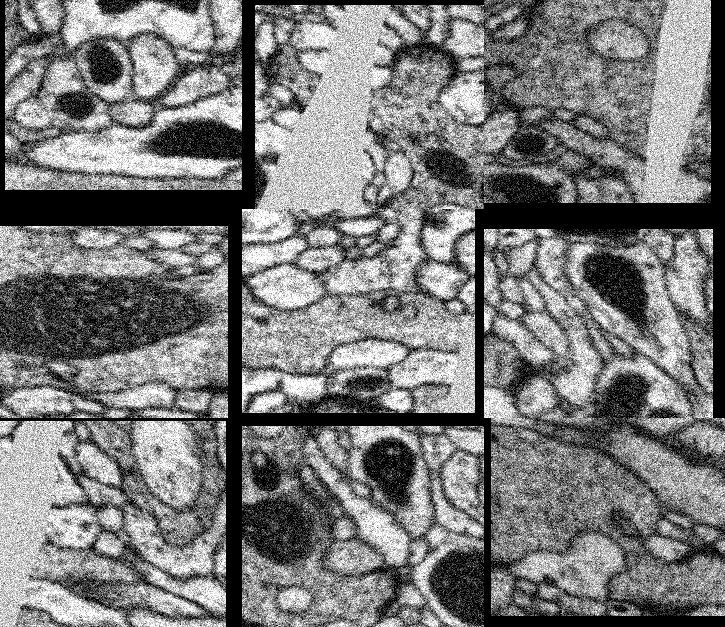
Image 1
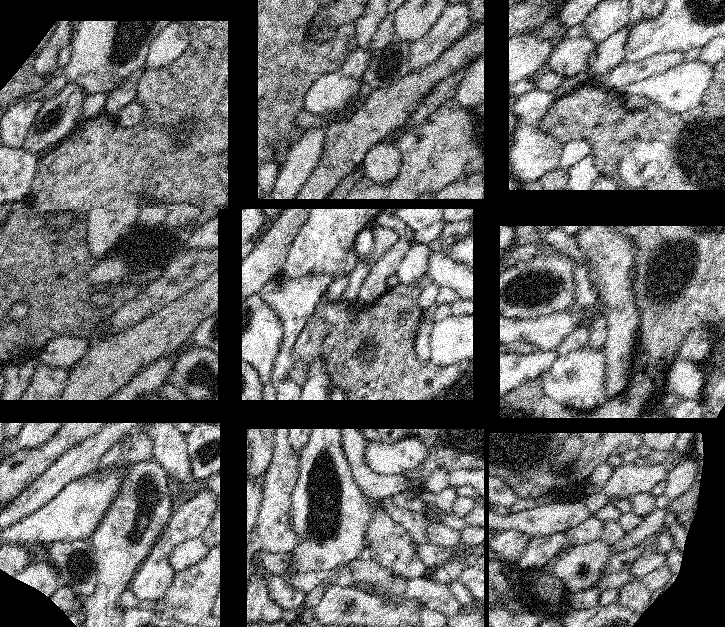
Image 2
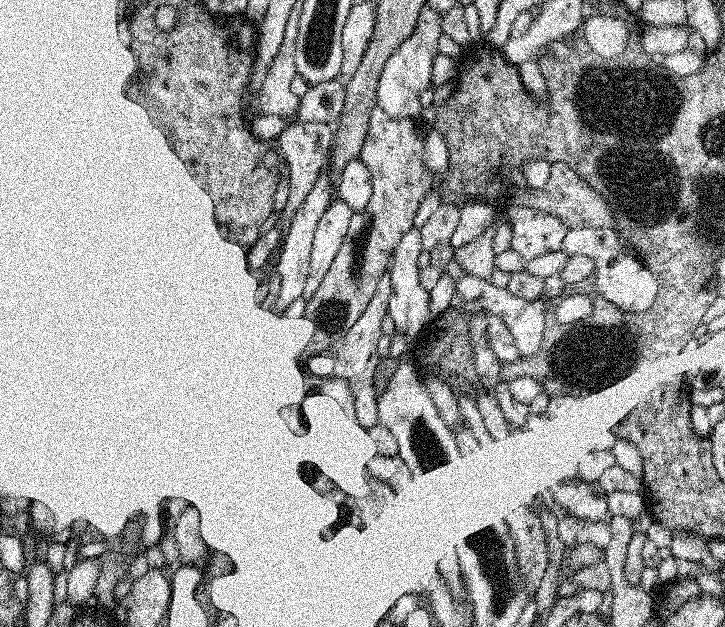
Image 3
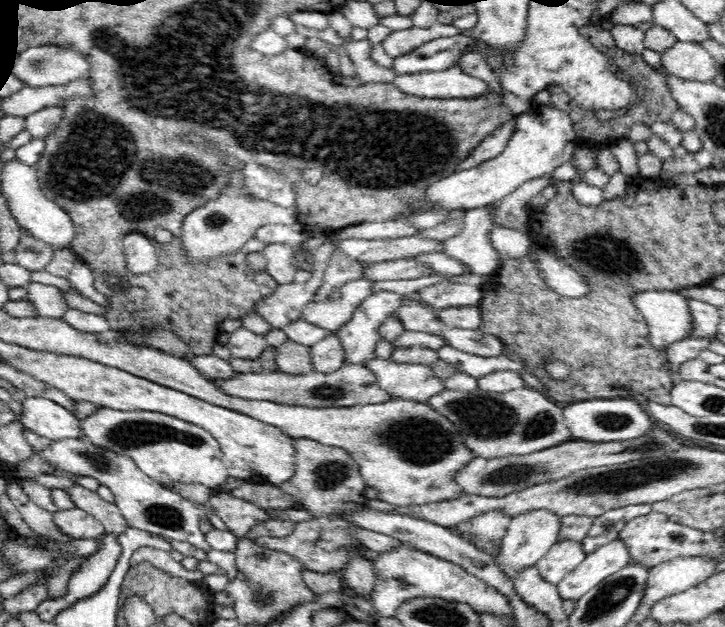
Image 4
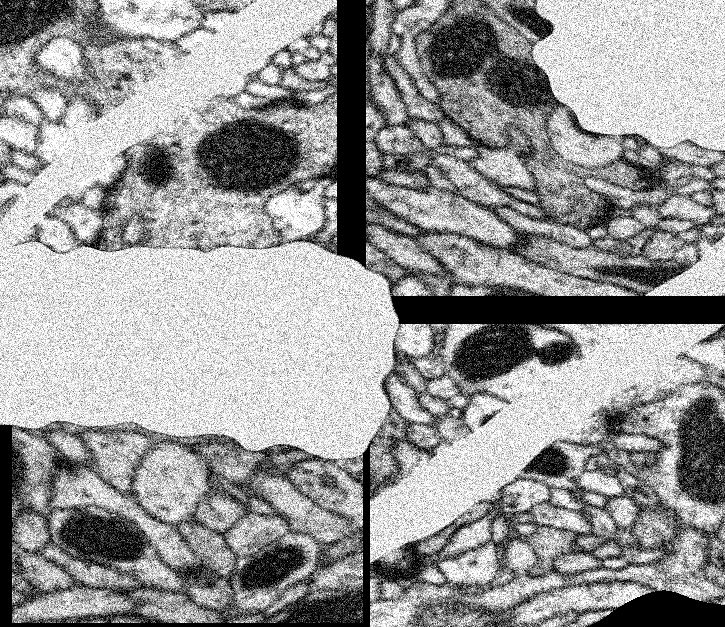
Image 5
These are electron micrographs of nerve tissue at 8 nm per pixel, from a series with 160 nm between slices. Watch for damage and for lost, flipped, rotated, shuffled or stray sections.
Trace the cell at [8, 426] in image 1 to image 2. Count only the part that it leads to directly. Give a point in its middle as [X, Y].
[468, 192]

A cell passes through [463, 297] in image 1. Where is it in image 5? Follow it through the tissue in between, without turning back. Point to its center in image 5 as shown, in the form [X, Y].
[535, 368]

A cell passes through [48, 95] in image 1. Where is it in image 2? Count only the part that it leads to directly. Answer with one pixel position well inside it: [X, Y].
[201, 374]

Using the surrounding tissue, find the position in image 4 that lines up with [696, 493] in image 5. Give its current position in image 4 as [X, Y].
[308, 558]

